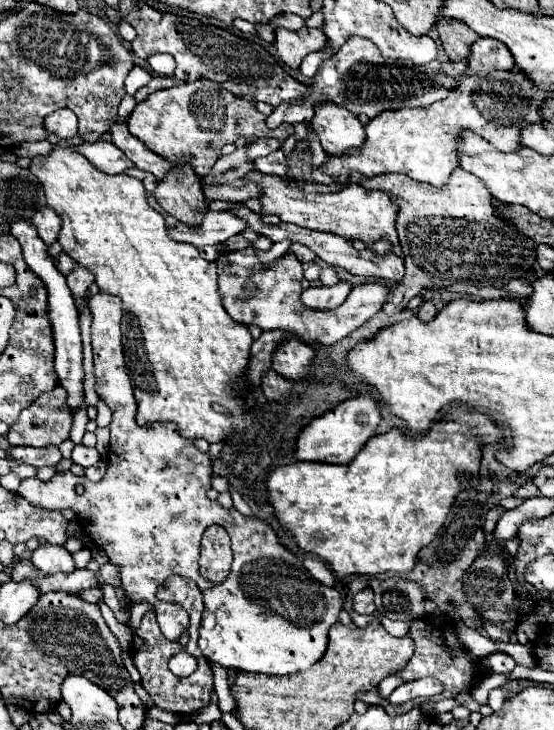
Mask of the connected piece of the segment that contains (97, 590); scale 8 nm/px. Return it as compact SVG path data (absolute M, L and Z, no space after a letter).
M94 585L90 589L86 589L86 593L76 593L78 597L82 597L84 601L90 601L90 603L100 603L104 599L104 591L102 591L102 585Z

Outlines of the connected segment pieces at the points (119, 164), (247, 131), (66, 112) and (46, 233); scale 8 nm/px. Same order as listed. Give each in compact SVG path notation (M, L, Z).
M106 141L82 143L76 147L76 151L82 153L98 171L108 175L118 175L134 167L134 163L114 143L106 143Z
M208 79L152 93L146 101L136 105L128 119L128 129L150 151L174 165L192 165L200 177L206 177L210 167L214 167L220 149L228 143L236 143L238 137L244 137L246 143L274 137L274 131L266 129L266 117L256 107L242 97L230 95L218 83Z
M58 109L44 119L44 129L58 135L60 139L78 135L78 117L70 109Z
M48 205L42 207L42 209L38 209L38 213L34 213L32 223L36 225L38 235L40 235L40 239L42 239L46 245L52 245L52 243L58 239L62 219L60 219L54 211L50 211Z

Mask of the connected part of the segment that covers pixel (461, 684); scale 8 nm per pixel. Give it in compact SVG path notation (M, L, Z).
M418 619L412 623L412 629L408 635L414 639L416 651L414 651L414 657L408 661L406 669L400 673L400 677L404 681L434 677L434 679L442 681L442 685L444 685L442 699L446 699L446 697L456 697L458 691L462 691L462 689L464 691L470 689L480 679L480 675L476 671L476 661L456 641L456 635L450 629L438 629L436 625L430 625L430 623L424 623L424 619Z

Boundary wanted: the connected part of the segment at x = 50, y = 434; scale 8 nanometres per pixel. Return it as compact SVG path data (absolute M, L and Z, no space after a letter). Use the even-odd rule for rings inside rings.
M56 387L48 393L42 393L30 407L26 407L20 413L18 423L10 427L8 443L10 445L28 445L28 447L46 447L46 445L60 445L70 437L70 427L74 415L66 407L66 391L62 387Z

